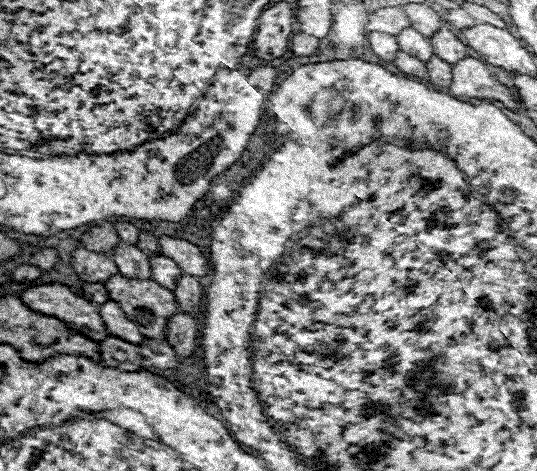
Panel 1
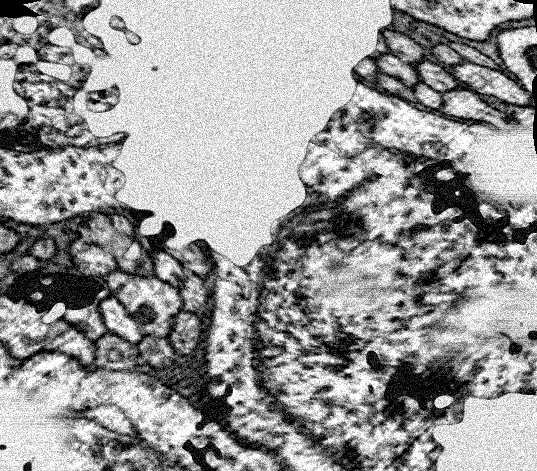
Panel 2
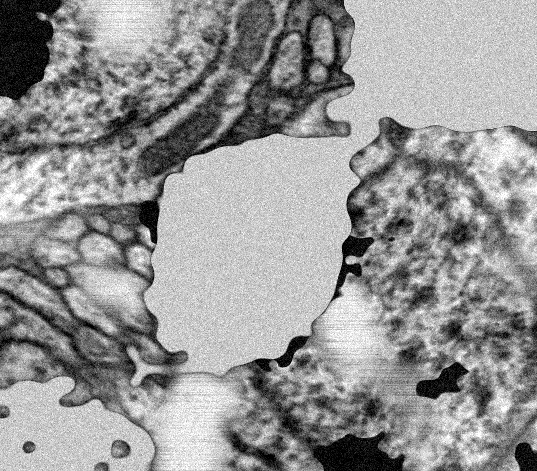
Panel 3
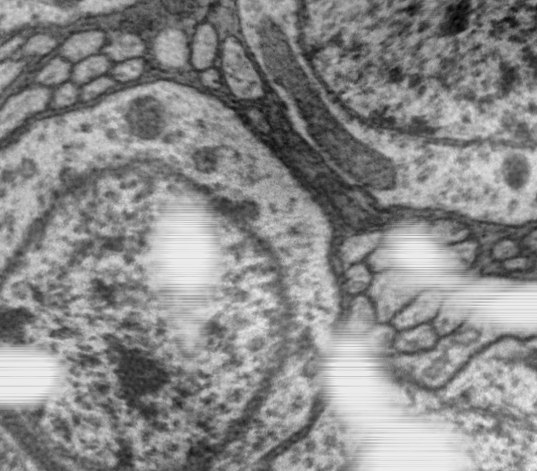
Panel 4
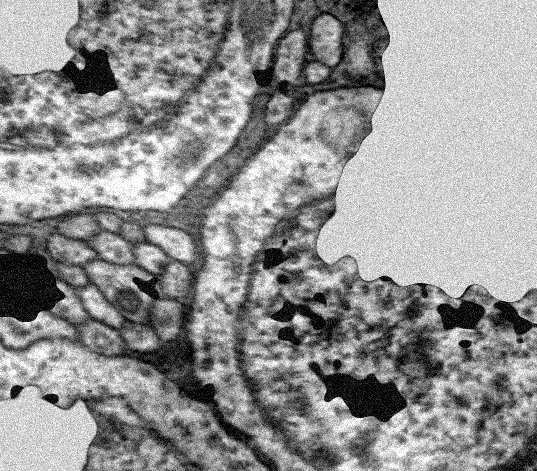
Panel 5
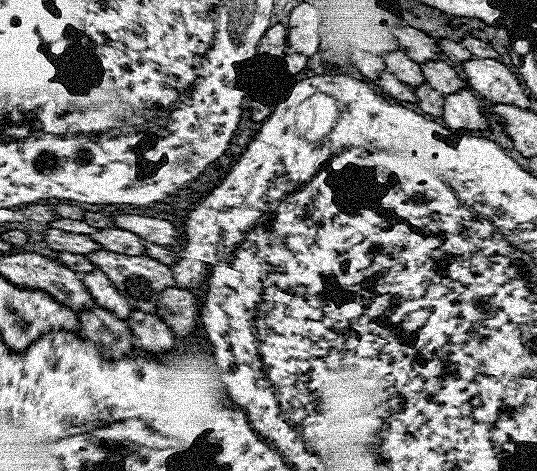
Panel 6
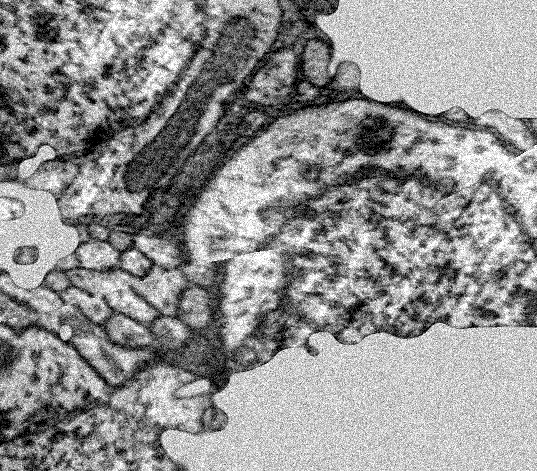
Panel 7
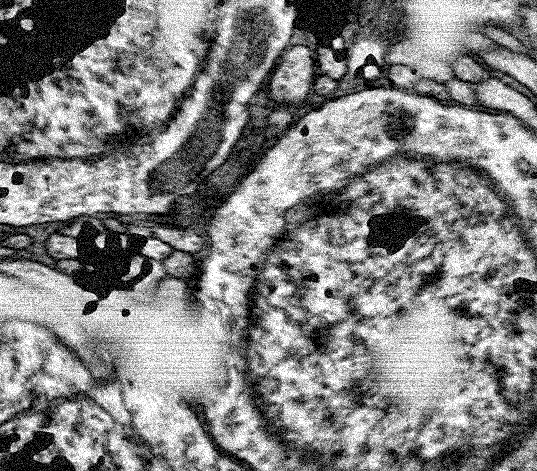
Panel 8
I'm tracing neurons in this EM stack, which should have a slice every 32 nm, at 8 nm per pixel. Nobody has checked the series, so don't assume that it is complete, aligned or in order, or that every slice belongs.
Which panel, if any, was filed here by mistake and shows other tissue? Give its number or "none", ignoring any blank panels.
none

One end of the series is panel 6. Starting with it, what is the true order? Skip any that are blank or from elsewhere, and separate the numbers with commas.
6, 5, 1, 2, 3, 8, 7, 4

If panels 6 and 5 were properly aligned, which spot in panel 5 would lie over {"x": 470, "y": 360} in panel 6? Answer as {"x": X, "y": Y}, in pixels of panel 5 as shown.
{"x": 491, "y": 374}

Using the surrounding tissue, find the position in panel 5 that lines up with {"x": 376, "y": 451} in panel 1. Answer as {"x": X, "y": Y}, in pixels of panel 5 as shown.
{"x": 370, "y": 436}

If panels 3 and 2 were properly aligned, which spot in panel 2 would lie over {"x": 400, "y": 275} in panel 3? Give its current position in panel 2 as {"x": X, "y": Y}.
{"x": 428, "y": 280}

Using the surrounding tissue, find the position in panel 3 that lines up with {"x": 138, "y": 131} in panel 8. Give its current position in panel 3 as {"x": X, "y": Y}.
{"x": 139, "y": 116}

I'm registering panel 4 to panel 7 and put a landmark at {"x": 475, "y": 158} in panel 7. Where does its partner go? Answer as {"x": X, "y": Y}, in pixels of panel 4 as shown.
{"x": 44, "y": 148}

